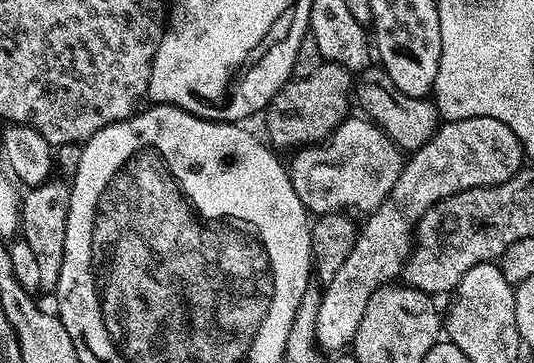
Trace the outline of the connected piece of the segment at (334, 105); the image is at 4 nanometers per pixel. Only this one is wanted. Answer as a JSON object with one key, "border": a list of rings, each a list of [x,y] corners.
{"border":[[[324,62],[310,77],[291,79],[276,93],[275,99],[271,99],[269,108],[264,110],[265,129],[270,137],[268,140],[276,148],[290,149],[324,142],[346,120],[352,95],[352,72],[333,62]]]}

